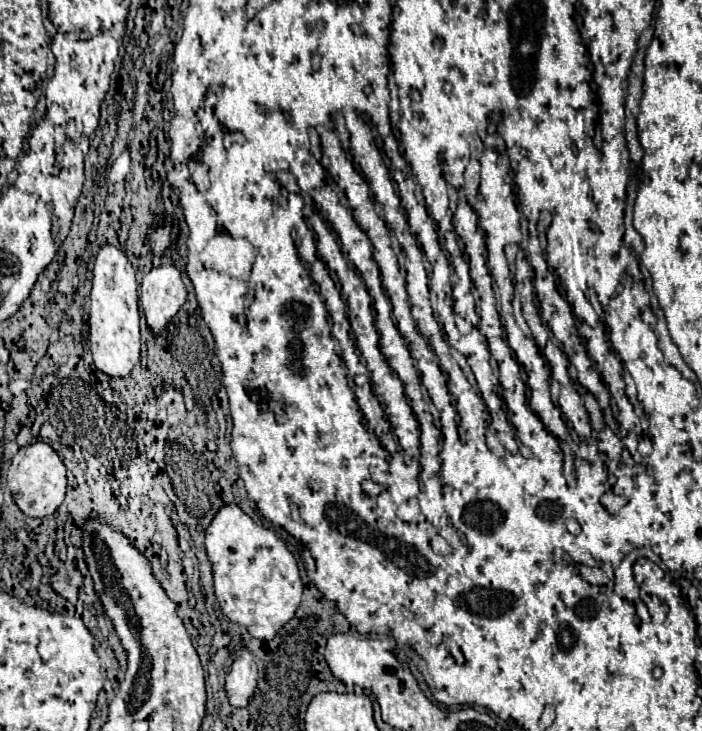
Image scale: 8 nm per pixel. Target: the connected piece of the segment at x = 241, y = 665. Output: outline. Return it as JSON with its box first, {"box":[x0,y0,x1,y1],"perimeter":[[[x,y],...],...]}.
{"box":[226,650,258,708],"perimeter":[[[242,650],[226,676],[226,694],[232,706],[242,708],[252,700],[256,690],[256,678],[258,668],[252,660],[252,654],[248,650]]]}

